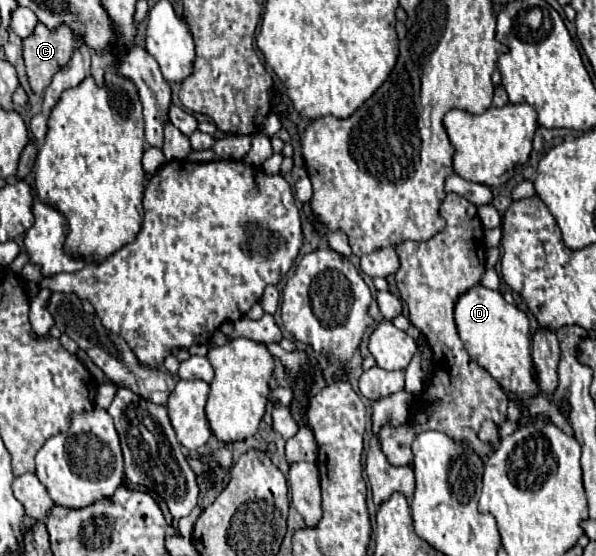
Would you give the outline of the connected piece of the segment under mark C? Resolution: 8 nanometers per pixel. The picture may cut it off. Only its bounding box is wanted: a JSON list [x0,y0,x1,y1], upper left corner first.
[24,25,80,95]

